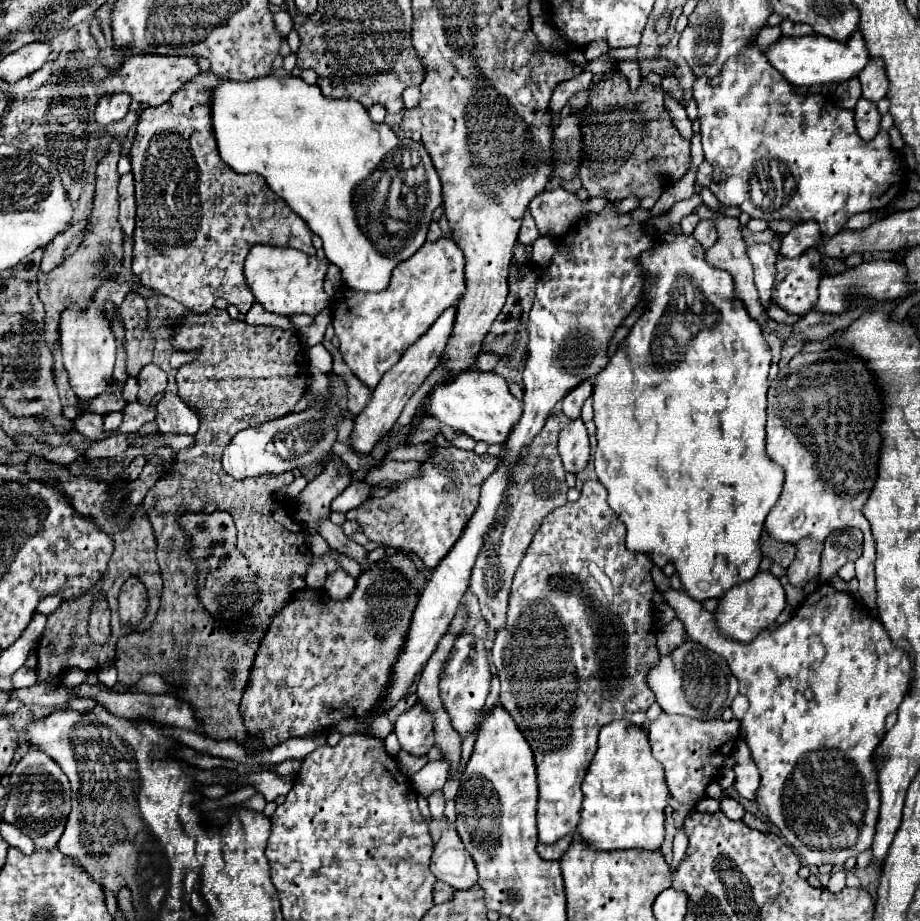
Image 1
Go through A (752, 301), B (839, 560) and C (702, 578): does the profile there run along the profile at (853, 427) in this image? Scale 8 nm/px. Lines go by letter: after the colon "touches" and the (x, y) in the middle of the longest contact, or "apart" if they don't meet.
A: apart
B: touches (849, 526)
C: touches (769, 458)

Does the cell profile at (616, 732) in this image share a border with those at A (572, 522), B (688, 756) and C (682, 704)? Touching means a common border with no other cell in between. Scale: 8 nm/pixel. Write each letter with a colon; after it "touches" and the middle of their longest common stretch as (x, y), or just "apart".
A: touches (593, 758)
B: touches (657, 761)
C: apart

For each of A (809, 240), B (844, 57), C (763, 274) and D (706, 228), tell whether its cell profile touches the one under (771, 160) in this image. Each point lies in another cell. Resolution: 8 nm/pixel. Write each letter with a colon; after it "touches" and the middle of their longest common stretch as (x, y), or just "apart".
A: touches (812, 220)
B: touches (776, 69)
C: apart
D: apart

